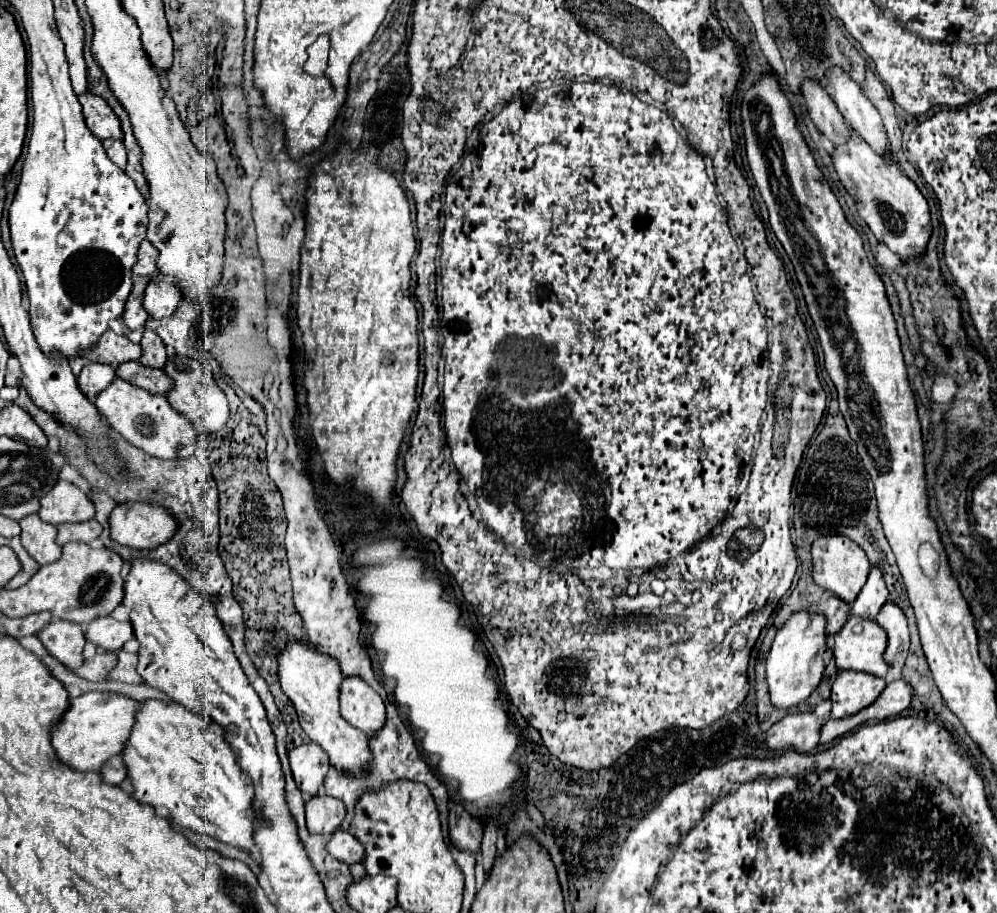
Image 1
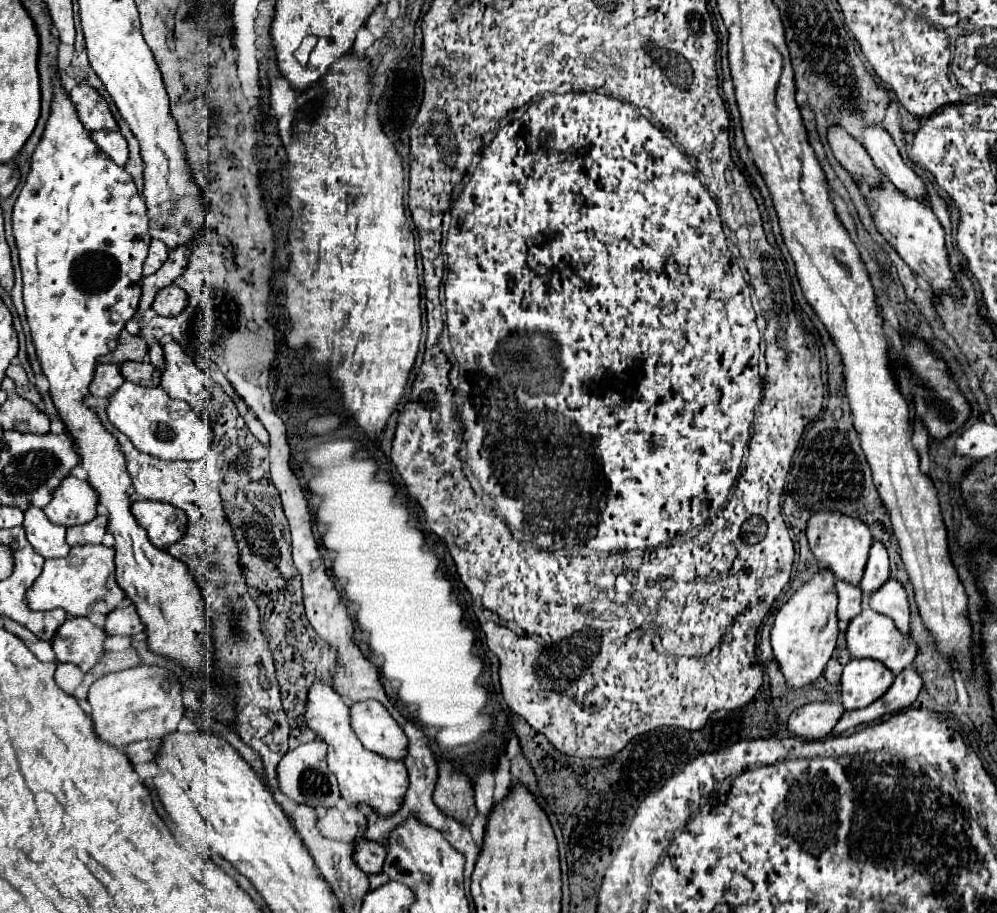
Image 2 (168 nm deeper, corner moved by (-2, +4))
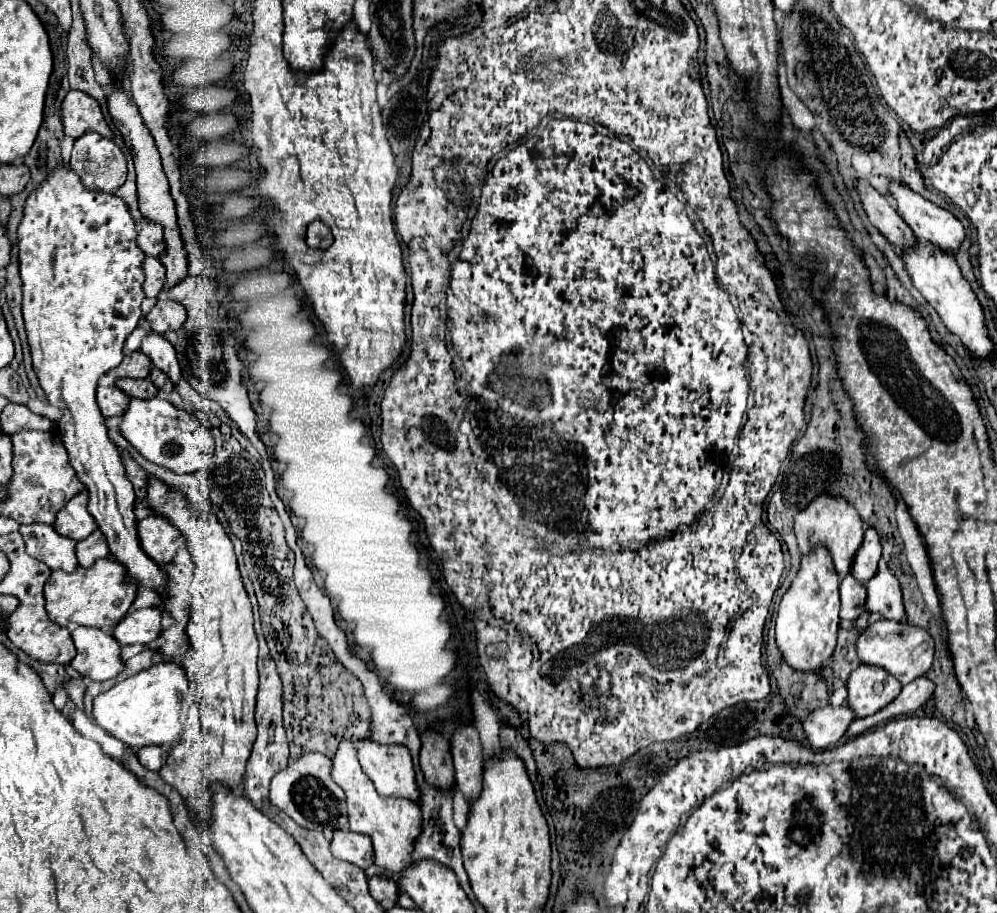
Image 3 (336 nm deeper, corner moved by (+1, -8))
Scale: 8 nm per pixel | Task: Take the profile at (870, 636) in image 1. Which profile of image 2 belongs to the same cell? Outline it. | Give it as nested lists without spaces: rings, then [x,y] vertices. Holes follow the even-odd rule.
[[[865,608],[859,616],[855,616],[849,622],[849,628],[847,628],[845,636],[847,636],[847,650],[849,650],[849,654],[853,658],[873,658],[873,660],[879,660],[893,674],[899,674],[907,666],[911,666],[915,656],[917,656],[917,646],[911,642],[911,638],[901,636],[901,632],[895,628],[891,618],[881,616],[881,614],[873,612],[871,608]]]

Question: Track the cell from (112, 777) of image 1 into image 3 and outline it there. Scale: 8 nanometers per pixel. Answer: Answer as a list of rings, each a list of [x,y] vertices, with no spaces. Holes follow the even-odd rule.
[[[146,746],[138,752],[138,760],[142,766],[150,770],[160,770],[170,754],[170,746]]]

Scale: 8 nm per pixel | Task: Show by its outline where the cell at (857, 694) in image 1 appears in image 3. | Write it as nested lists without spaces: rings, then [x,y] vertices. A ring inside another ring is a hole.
[[[860,664],[848,678],[848,706],[858,718],[874,714],[890,704],[902,690],[902,684],[880,666]]]

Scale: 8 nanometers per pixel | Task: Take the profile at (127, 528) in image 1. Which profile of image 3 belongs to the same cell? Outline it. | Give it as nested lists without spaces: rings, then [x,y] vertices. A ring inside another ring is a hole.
[[[148,516],[138,522],[140,546],[158,566],[174,560],[180,546],[180,530],[162,516]]]

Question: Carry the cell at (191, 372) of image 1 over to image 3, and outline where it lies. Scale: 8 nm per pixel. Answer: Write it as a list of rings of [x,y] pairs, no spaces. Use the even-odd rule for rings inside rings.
[[[146,334],[142,340],[140,350],[150,356],[152,364],[168,374],[168,378],[176,384],[180,380],[180,366],[176,360],[176,350],[170,346],[170,342],[164,336],[158,334]]]

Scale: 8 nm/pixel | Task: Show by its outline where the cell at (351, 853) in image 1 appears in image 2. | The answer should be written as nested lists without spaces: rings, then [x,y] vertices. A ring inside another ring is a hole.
[[[357,838],[353,846],[353,862],[367,874],[381,872],[385,860],[385,850],[381,844],[371,842],[367,838]]]

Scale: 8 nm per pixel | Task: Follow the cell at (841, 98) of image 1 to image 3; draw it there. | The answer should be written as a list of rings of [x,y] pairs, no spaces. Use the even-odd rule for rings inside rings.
[[[892,182],[890,184],[890,192],[892,192],[892,198],[896,200],[896,206],[904,218],[904,222],[914,230],[916,238],[922,240],[922,242],[930,242],[934,246],[938,246],[944,254],[956,254],[958,248],[962,246],[962,242],[966,240],[966,230],[964,226],[960,224],[958,218],[954,218],[952,212],[944,210],[944,208],[938,208],[936,204],[932,204],[930,200],[922,198],[920,194],[912,192],[908,186],[902,186],[898,182]]]

